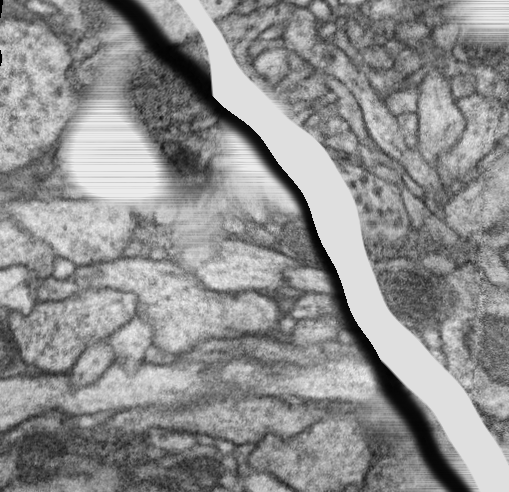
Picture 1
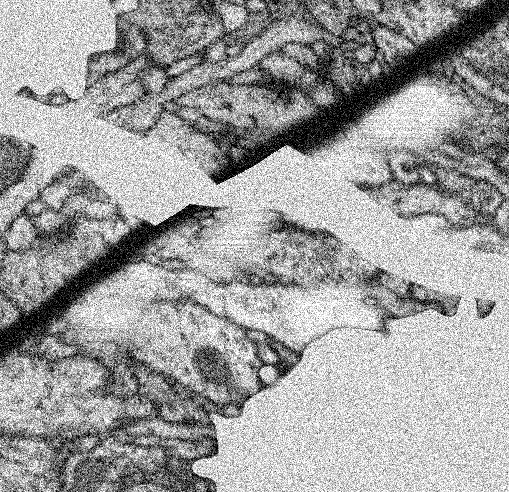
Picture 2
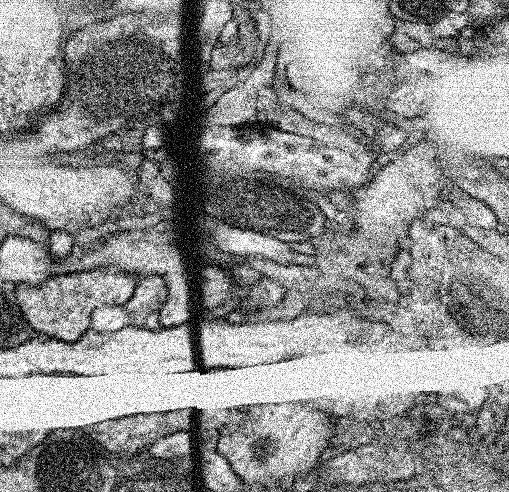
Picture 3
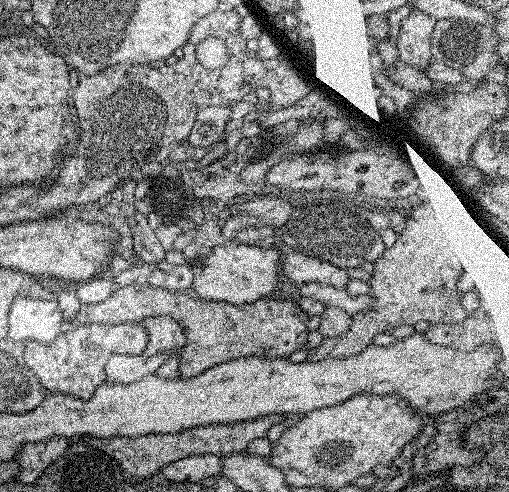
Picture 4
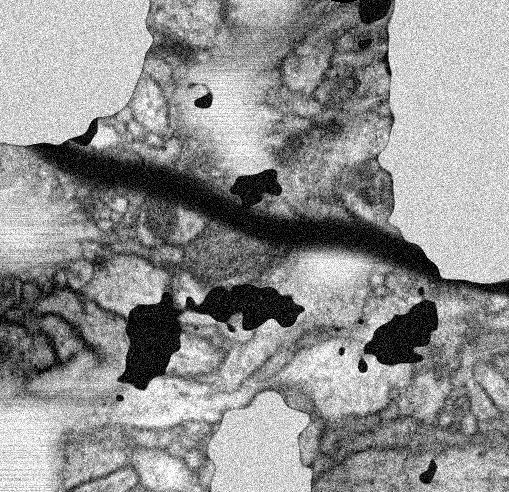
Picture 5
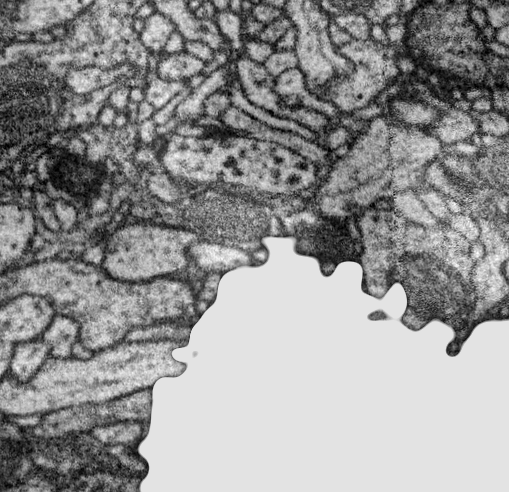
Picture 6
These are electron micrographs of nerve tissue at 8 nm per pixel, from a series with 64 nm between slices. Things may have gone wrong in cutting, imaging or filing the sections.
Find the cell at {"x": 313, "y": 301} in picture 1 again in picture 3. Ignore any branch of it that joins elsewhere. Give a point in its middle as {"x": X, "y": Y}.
{"x": 245, "y": 276}

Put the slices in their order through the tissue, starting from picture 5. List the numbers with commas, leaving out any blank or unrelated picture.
5, 2, 4, 3, 6, 1

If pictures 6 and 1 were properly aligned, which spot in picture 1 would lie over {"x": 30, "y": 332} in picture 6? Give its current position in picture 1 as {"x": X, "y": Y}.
{"x": 106, "y": 328}

